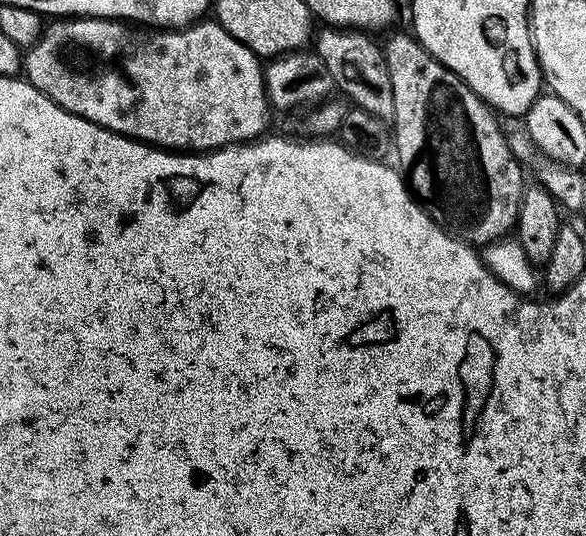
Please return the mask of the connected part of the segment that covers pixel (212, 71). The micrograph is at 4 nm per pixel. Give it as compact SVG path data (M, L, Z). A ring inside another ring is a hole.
M106 17L52 19L45 24L40 40L27 50L22 69L26 74L26 80L35 89L45 93L50 100L58 103L66 111L70 111L90 123L101 125L115 133L121 133L124 137L133 137L134 140L144 141L147 145L159 145L160 148L169 151L207 153L213 149L223 149L226 145L243 145L249 141L257 140L267 130L264 128L268 125L270 106L268 93L264 89L265 66L262 64L261 58L250 51L250 47L238 43L238 39L234 39L234 35L230 35L212 19L201 19L196 24L182 29L137 27L132 23Z

